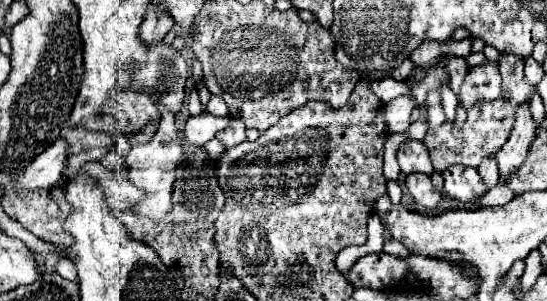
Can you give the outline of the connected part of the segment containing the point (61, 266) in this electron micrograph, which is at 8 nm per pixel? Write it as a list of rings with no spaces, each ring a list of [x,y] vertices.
[[[60,259],[56,263],[56,273],[64,279],[76,279],[76,265],[70,259]]]

